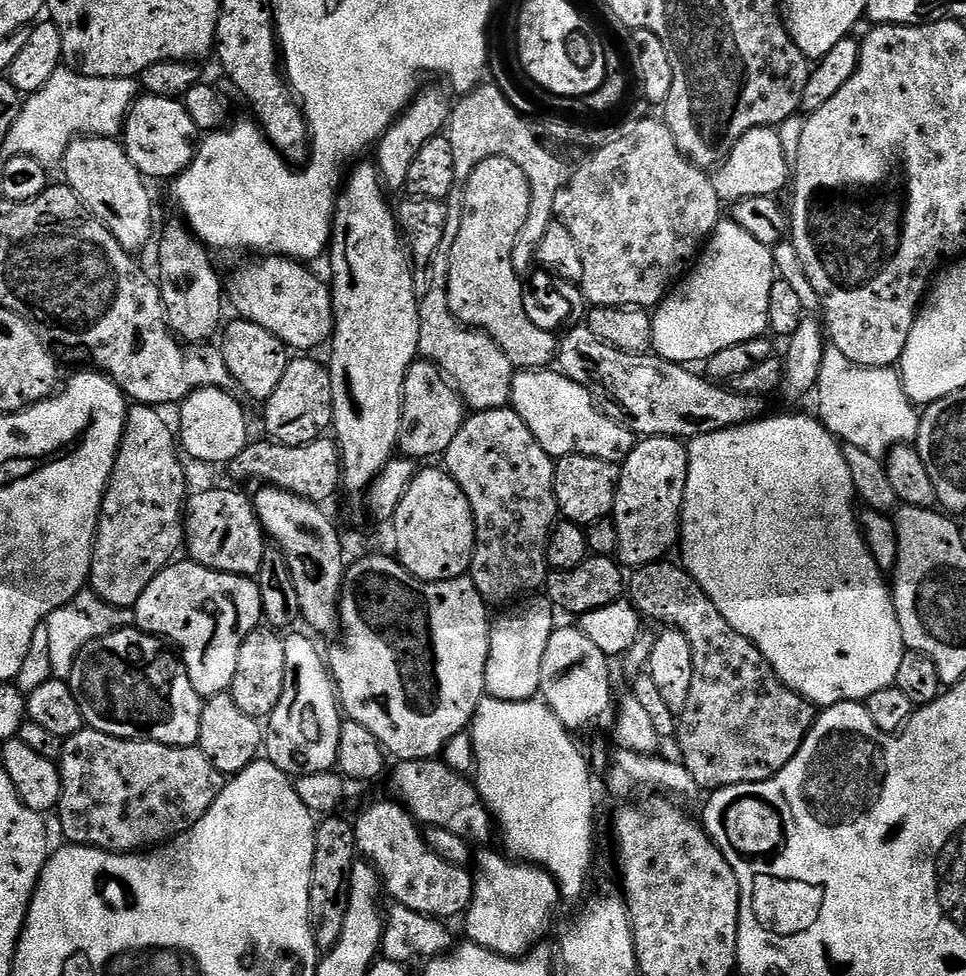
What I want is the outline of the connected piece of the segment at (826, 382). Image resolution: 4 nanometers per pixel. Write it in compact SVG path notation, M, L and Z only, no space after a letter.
M831 344L823 352L814 394L818 396L818 418L827 431L879 459L894 445L913 443L920 429L921 415L906 394L897 369L860 367Z

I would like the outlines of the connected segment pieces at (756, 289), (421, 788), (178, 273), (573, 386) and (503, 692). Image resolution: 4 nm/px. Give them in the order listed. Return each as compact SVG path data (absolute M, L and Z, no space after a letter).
M730 218L721 219L703 245L702 255L651 313L651 351L664 360L692 366L695 365L695 360L706 362L711 356L718 354L718 350L726 350L726 346L738 346L738 342L763 337L769 331L770 286L777 279L773 249L758 242L758 238L753 238L751 234L746 234L746 230L742 230L742 226L738 226Z
M443 759L401 760L392 772L395 799L407 809L412 819L428 828L450 830L464 837L472 846L484 846L494 836L491 812L480 798L480 790L467 775L456 772Z
M179 222L180 224L168 224L164 228L164 233L159 233L158 244L160 240L160 276L158 275L158 283L160 286L160 293L162 294L162 302L164 303L164 309L168 312L168 327L176 333L177 337L184 342L208 342L213 339L212 335L215 334L216 328L220 322L220 315L223 314L224 308L226 312L226 288L222 283L222 276L216 273L216 268L212 265L212 260L208 255L210 255L209 249L205 245L201 244L199 240L196 239L192 234L192 229L188 227L187 223Z
M520 370L512 377L510 407L526 422L530 434L553 458L593 456L617 466L632 453L637 437L596 407L592 395L558 370Z
M532 596L519 603L520 614L502 615L489 627L485 693L493 700L535 699L540 690L542 656L550 634L556 629L556 609L546 596Z

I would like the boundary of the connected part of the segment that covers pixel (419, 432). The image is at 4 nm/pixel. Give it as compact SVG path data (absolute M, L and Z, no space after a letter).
M417 359L404 375L399 455L417 462L431 461L428 460L431 456L443 457L444 451L448 449L450 442L454 442L454 434L458 434L465 419L466 405L456 393L456 389L448 383L447 376L430 361Z

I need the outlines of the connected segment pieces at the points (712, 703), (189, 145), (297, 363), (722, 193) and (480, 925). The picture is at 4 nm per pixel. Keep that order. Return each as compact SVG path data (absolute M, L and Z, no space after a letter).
M665 558L635 569L626 580L627 599L641 617L657 620L660 626L677 628L690 644L694 658L694 678L690 682L690 695L686 706L678 714L674 743L680 747L679 759L690 770L697 789L715 790L739 784L757 784L774 778L798 754L806 734L816 720L817 709L794 690L790 690L774 674L762 654L710 602L706 590L679 563L671 564Z
M140 94L128 109L122 143L128 152L130 162L134 162L141 176L149 181L171 182L188 169L196 156L198 129L194 119L187 112L187 106L179 99Z
M300 354L289 359L286 366L286 374L282 374L282 382L278 382L278 387L274 389L274 394L270 394L268 400L263 401L264 408L264 428L269 441L285 444L286 446L302 446L315 440L321 439L331 429L332 426L332 379L327 367L308 354Z
M775 127L755 128L742 138L730 150L723 164L715 169L712 176L714 190L718 190L718 198L722 202L735 202L742 198L755 196L775 197L789 187L790 156L784 153L784 140L779 136Z
M481 847L470 865L472 901L462 923L471 943L488 948L499 956L519 958L537 947L539 940L536 939L547 930L556 912L556 903L562 900L560 888L546 869L517 862L490 849Z

